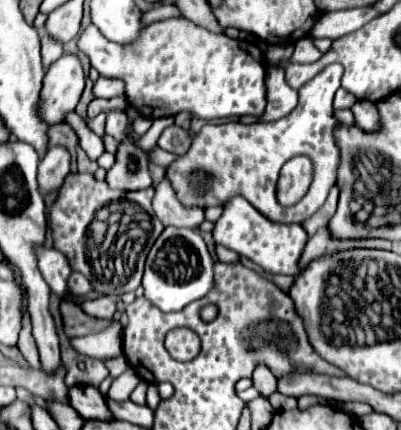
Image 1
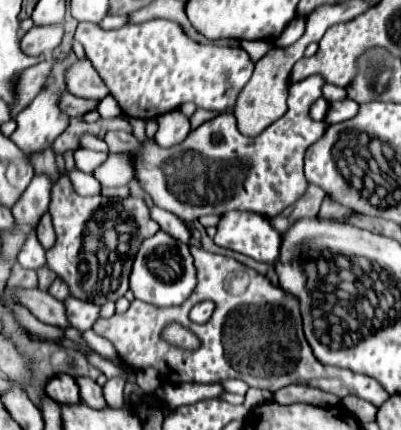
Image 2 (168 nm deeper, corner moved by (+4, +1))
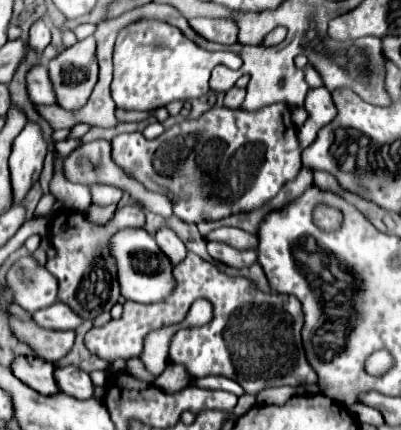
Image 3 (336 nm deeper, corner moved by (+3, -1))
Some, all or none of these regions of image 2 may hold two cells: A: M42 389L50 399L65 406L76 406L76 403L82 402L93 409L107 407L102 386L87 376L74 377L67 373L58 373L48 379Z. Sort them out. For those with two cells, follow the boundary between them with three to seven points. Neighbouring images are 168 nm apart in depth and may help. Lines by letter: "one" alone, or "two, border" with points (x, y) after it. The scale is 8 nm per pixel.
A: two, border (75, 377), (79, 389), (81, 401)

